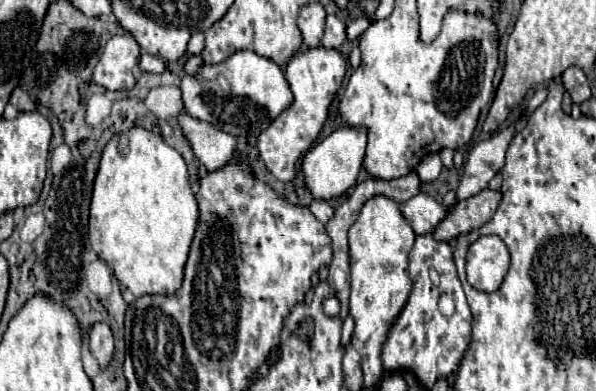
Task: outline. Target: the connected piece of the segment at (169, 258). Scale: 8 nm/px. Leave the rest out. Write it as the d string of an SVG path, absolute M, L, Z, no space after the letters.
M133 126L127 132L129 154L119 156L115 134L103 148L99 170L93 184L91 212L89 212L89 240L97 256L101 256L111 268L115 278L131 290L135 296L163 294L171 296L177 292L183 280L183 266L197 230L199 210L195 196L189 186L189 170L183 156L165 144L165 140L141 126Z

